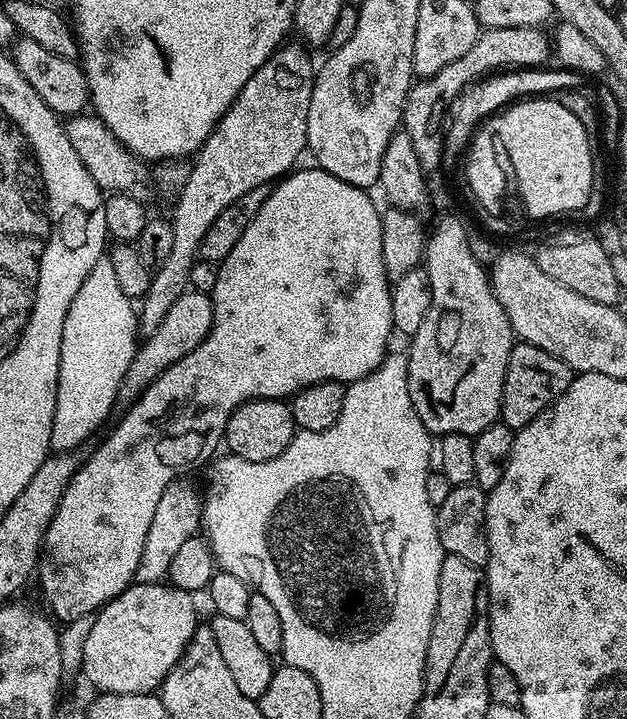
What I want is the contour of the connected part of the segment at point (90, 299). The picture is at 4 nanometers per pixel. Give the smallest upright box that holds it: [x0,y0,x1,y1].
[50,262,138,453]

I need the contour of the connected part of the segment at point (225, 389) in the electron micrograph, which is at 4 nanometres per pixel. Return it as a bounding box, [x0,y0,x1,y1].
[38,167,394,625]

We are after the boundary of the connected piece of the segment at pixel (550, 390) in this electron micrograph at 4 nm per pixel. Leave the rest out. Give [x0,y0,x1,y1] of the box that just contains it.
[500,342,573,430]

